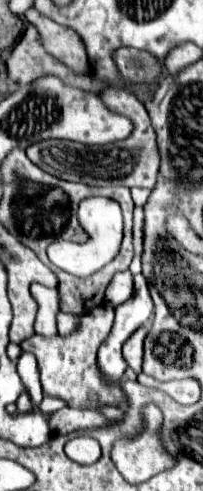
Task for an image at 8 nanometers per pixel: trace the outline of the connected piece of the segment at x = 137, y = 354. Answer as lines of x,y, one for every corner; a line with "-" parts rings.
140,327
138,331
132,333
132,337
124,343
124,359
128,363
130,369
134,369
134,373
140,373
142,371
142,343
148,335
148,329
146,327

